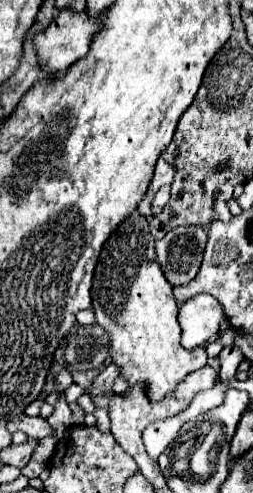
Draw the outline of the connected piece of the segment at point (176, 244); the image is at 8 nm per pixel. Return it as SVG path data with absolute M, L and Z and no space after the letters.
M181 227L155 243L157 261L171 285L187 285L195 279L201 267L205 241L205 229Z

